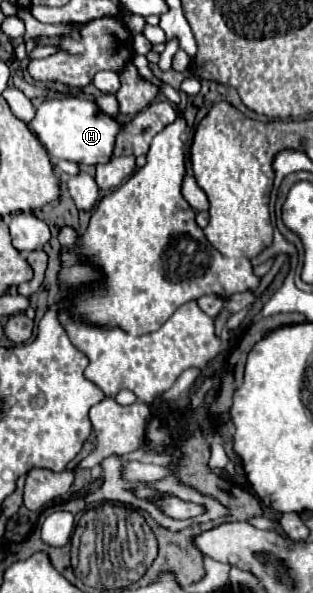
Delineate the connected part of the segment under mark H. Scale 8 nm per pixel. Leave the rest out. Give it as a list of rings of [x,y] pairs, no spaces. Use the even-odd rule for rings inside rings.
[[[58,98],[58,100],[44,100],[30,122],[34,134],[42,142],[42,146],[56,158],[64,158],[70,162],[82,164],[98,164],[108,162],[112,158],[112,148],[116,134],[122,126],[114,120],[114,116],[98,114],[94,100],[88,98]]]

